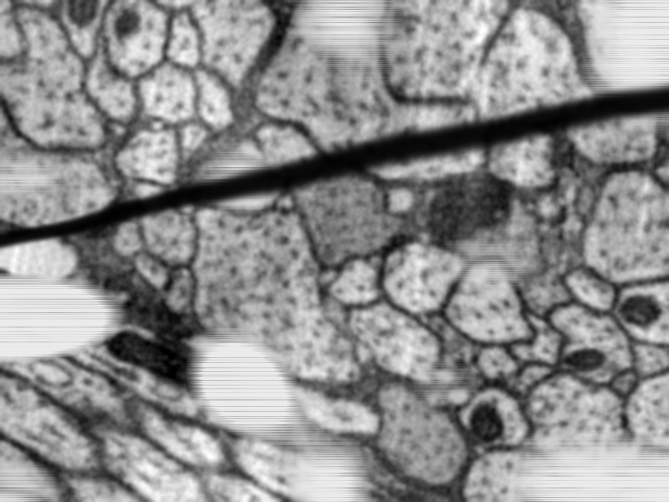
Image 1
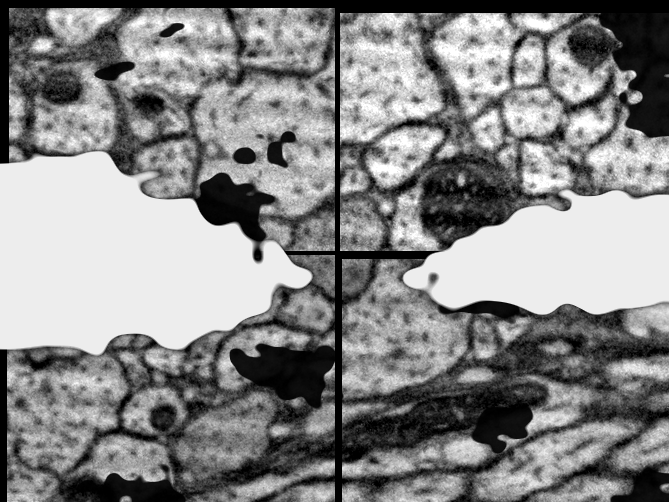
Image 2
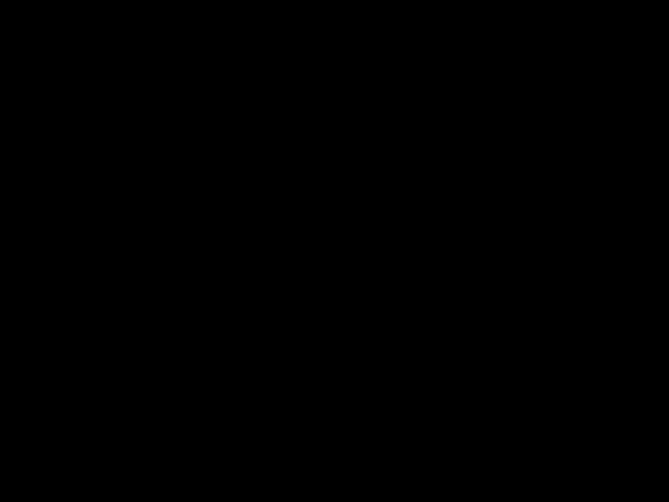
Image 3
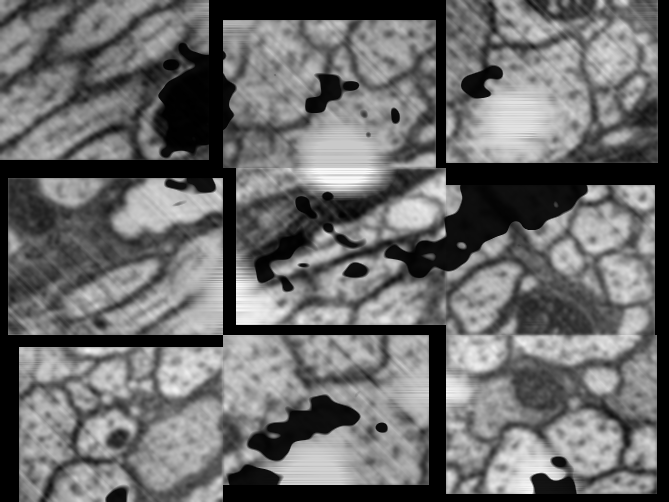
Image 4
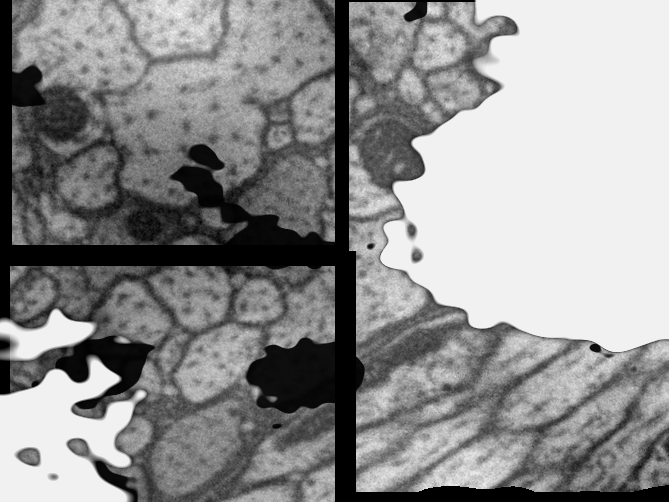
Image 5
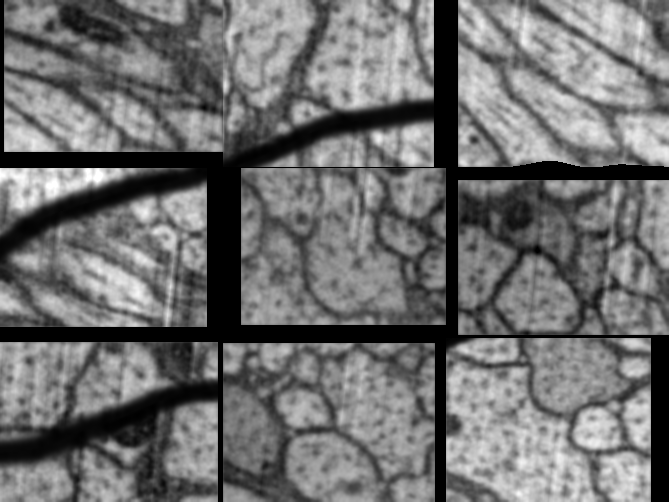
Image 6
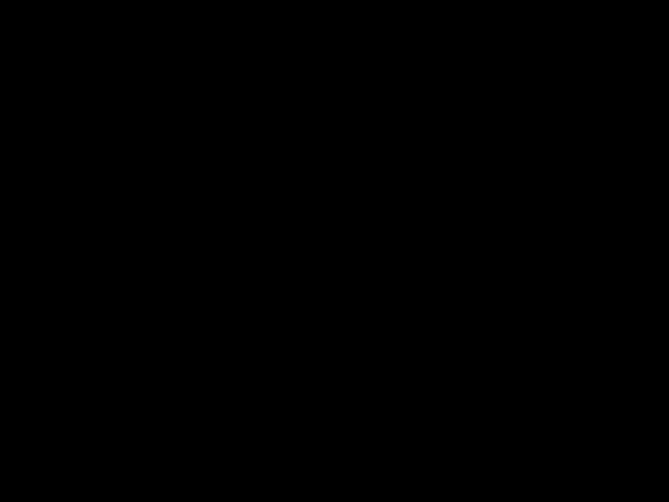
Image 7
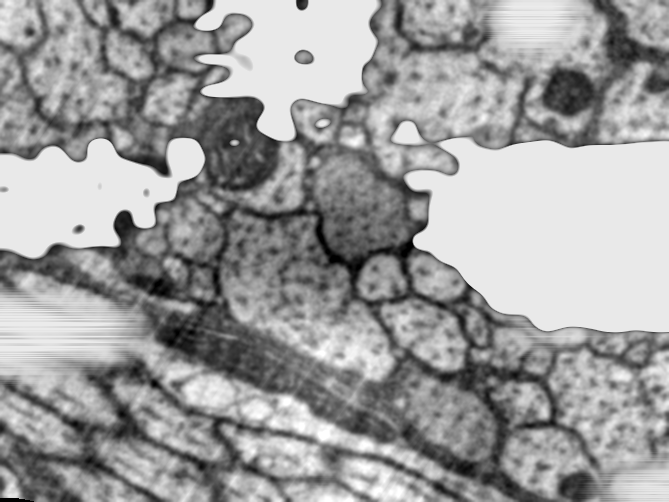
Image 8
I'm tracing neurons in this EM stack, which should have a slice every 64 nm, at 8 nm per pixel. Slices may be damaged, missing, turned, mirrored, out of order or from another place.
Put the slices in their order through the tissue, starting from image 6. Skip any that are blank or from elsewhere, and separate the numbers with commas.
6, 5, 8, 4, 2, 1

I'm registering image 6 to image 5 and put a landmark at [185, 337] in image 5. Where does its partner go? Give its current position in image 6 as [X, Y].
[479, 314]

